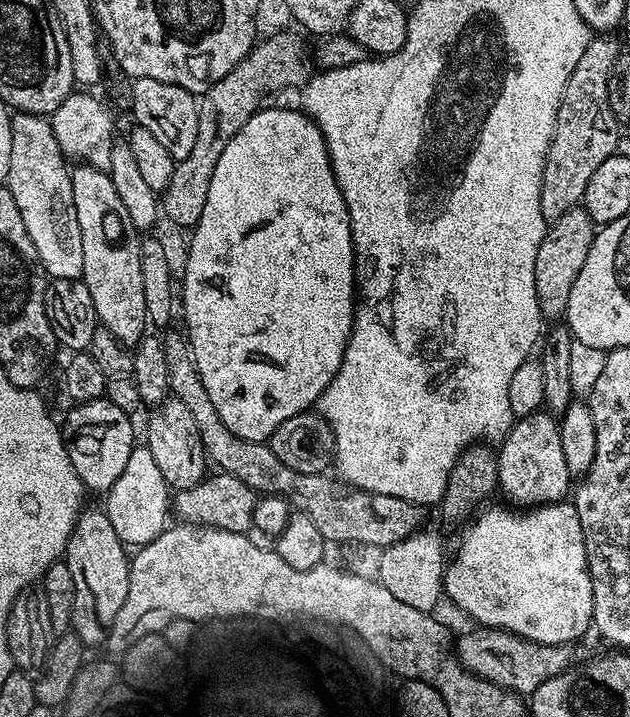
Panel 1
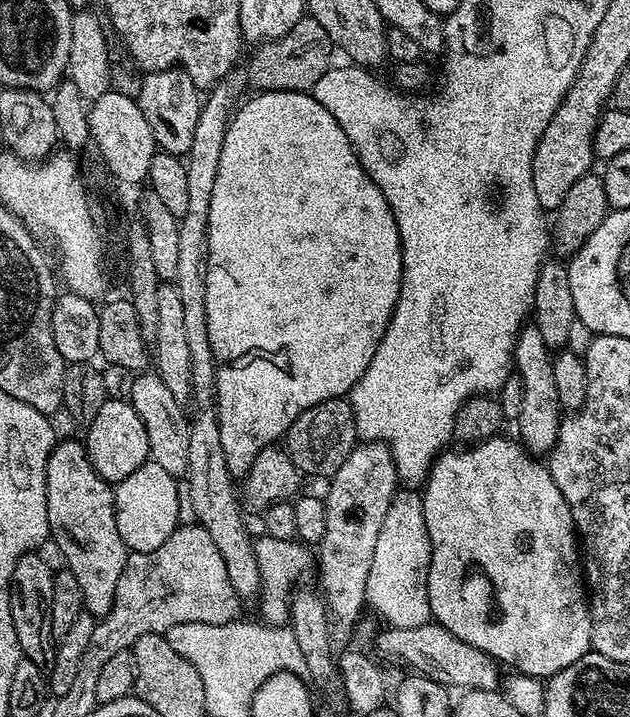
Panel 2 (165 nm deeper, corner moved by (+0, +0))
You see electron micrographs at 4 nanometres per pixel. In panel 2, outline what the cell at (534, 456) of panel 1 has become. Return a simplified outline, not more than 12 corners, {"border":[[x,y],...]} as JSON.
{"border":[[534,326],[516,338],[514,372],[522,382],[519,443],[547,454],[562,409],[553,353]]}

